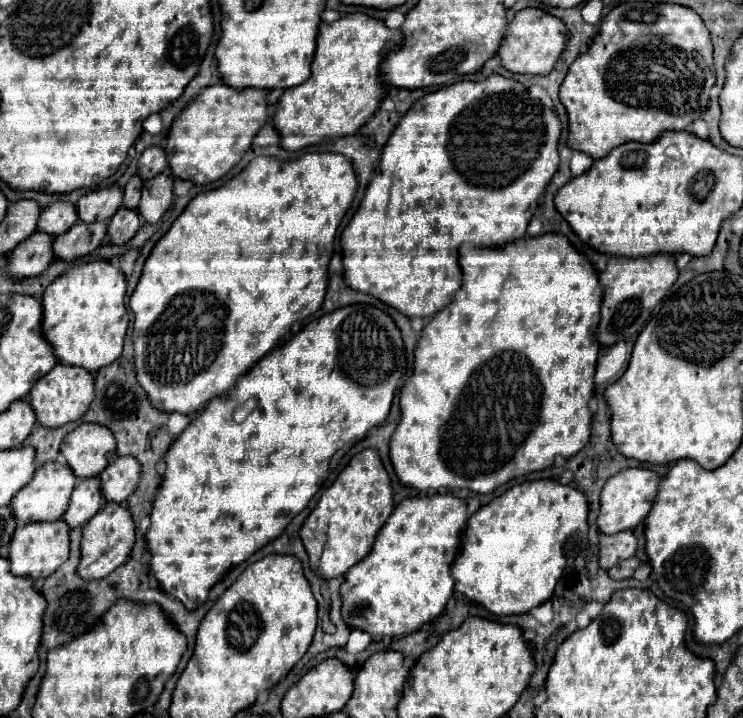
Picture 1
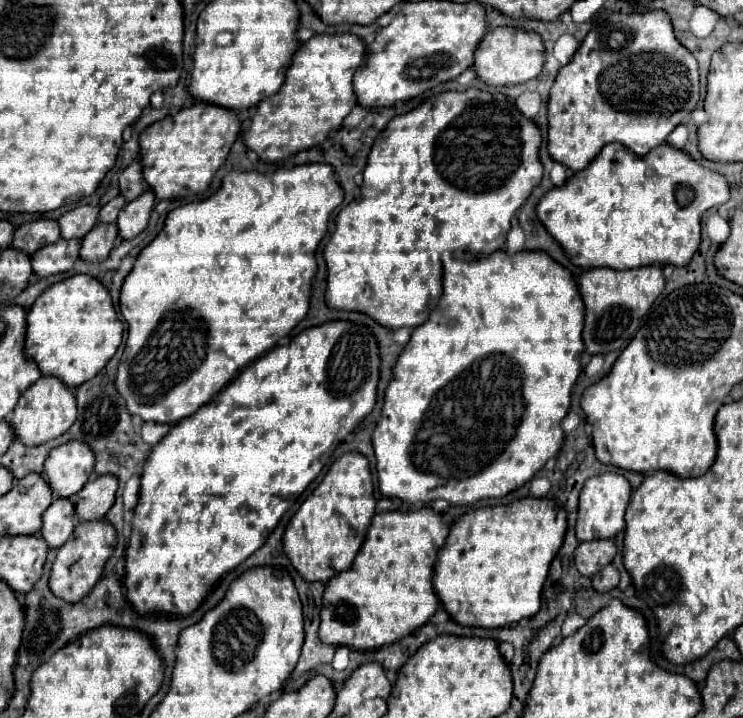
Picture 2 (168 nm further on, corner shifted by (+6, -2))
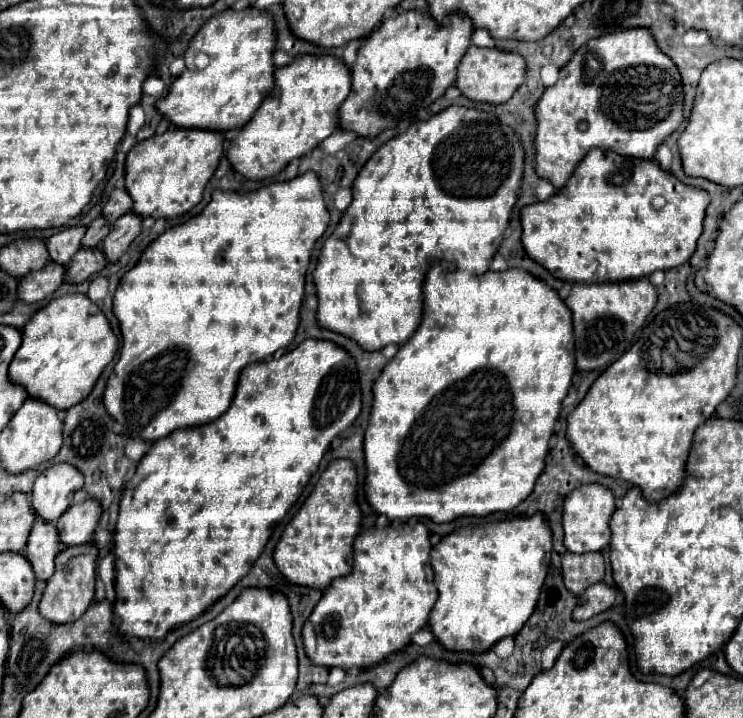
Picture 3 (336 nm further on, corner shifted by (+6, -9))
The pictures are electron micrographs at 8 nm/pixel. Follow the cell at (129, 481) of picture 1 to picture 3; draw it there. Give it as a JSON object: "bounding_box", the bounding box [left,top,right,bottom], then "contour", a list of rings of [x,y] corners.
{"bounding_box":[56,498,98,546],"contour":[[[86,498],[80,504],[70,506],[56,522],[62,546],[80,546],[90,542],[98,524],[98,502]]]}

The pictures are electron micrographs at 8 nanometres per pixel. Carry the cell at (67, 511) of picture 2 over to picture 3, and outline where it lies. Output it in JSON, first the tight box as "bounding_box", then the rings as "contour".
{"bounding_box":[26,522,58,580],"contour":[[[34,522],[26,542],[26,558],[32,564],[36,580],[48,580],[54,574],[54,558],[58,554],[58,530],[50,522]]]}

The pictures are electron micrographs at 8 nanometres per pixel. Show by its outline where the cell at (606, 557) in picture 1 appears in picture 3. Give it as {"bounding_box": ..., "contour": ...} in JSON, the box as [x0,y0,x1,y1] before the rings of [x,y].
{"bounding_box":[562,552,604,596],"contour":[[[566,552],[562,558],[562,580],[564,586],[574,594],[580,596],[582,590],[600,582],[604,578],[604,558],[600,552],[592,554],[572,554]]]}

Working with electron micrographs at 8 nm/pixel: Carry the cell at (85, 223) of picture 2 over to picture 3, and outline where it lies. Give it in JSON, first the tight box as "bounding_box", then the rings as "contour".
{"bounding_box":[46,226,86,266],"contour":[[[76,226],[76,228],[64,228],[54,236],[50,236],[46,240],[50,260],[58,262],[60,266],[66,266],[70,258],[80,250],[80,240],[84,232],[86,232],[84,226]]]}

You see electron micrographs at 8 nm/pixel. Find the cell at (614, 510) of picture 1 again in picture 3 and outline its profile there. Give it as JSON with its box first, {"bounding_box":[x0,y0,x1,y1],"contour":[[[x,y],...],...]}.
{"bounding_box":[562,484,616,554],"contour":[[[584,484],[572,490],[562,506],[562,526],[564,526],[564,546],[568,552],[584,554],[584,552],[602,552],[610,544],[610,528],[608,520],[614,512],[616,500],[614,494],[600,484]]]}

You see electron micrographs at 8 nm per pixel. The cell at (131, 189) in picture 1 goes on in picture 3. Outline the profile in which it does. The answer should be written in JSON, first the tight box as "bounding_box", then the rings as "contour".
{"bounding_box":[82,216,110,248],"contour":[[[98,216],[94,222],[90,222],[86,226],[86,234],[82,238],[82,248],[98,248],[108,232],[110,232],[110,224],[102,216]]]}

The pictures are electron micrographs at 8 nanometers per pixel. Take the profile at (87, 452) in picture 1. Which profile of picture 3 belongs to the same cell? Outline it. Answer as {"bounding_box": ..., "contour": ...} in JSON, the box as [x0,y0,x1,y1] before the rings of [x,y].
{"bounding_box":[30,464,82,522],"contour":[[[54,464],[46,468],[34,482],[30,492],[32,512],[44,522],[56,522],[76,490],[82,488],[82,474],[74,466]]]}

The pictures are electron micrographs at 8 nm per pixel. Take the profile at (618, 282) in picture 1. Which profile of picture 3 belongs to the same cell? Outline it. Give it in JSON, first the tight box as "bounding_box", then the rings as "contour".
{"bounding_box":[564,278,656,372],"contour":[[[648,278],[640,282],[614,282],[614,284],[574,284],[570,296],[564,300],[572,310],[574,320],[574,354],[576,370],[588,372],[610,366],[634,342],[634,334],[642,328],[646,316],[656,304],[656,288]]]}

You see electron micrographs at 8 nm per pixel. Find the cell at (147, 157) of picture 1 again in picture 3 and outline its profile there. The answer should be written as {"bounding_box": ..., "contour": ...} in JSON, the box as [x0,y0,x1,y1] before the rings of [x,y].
{"bounding_box":[102,188,132,224],"contour":[[[116,188],[116,190],[112,190],[110,200],[102,208],[102,216],[108,220],[108,224],[114,224],[120,216],[130,212],[130,206],[132,206],[132,202],[130,202],[130,196],[126,194],[126,190]]]}

